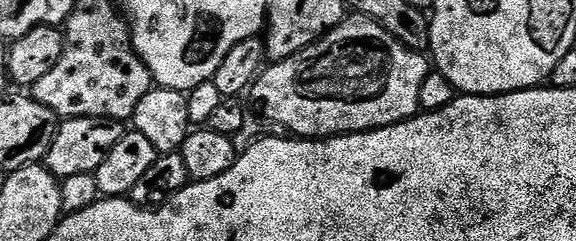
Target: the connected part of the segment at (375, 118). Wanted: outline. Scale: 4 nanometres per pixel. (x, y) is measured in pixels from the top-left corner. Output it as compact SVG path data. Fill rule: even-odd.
M347 16L339 25L334 26L330 32L318 38L311 46L306 46L301 52L297 52L291 58L286 58L284 62L276 62L268 65L266 69L260 73L259 77L251 83L249 87L249 95L255 101L255 106L268 118L271 122L276 122L279 126L284 126L284 131L290 132L292 135L308 140L318 140L321 138L334 138L340 134L360 134L362 130L379 130L383 126L392 126L398 122L404 122L410 118L414 118L420 113L421 107L421 84L425 84L425 76L429 72L429 62L420 51L410 50L408 46L403 46L398 40L391 35L385 28L371 21L369 18L362 16Z

